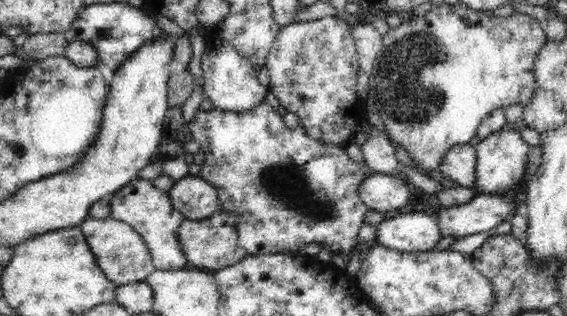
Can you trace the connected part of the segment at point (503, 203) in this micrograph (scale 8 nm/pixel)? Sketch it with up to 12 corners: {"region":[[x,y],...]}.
{"region":[[477,194],[434,215],[442,237],[492,233],[510,220],[513,194]]}

